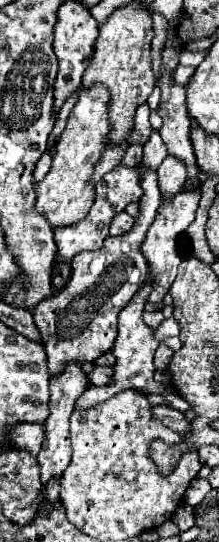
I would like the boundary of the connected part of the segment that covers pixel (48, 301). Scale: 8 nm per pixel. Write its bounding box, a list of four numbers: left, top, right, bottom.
[33,166,161,378]

